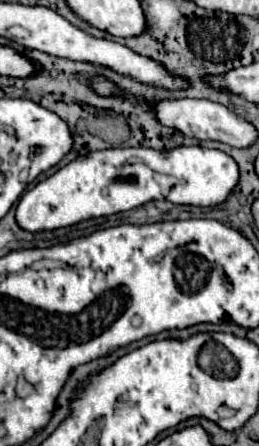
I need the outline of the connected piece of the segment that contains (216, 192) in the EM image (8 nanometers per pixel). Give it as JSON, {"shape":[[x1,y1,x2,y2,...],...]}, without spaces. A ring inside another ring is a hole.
{"shape":[[178,146,164,152,154,148,108,148,78,156,50,178,38,182,20,198,16,206,16,220,20,228,40,232,70,226,88,218,132,210,150,200,216,206,230,196,236,184,238,166,220,150,200,146],[164,178,170,180,168,188,162,184]]}

